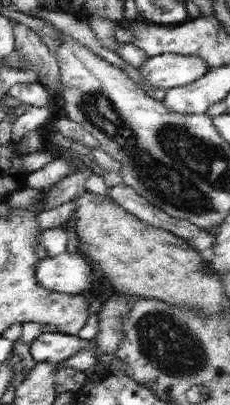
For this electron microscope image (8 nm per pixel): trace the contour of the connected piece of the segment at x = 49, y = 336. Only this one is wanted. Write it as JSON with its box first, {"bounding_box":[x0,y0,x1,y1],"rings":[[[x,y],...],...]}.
{"bounding_box":[30,331,88,363],"rings":[[[57,331],[41,333],[30,345],[30,353],[37,363],[57,363],[73,356],[75,351],[83,348],[85,344],[88,344],[88,341],[80,339],[78,335]]]}

